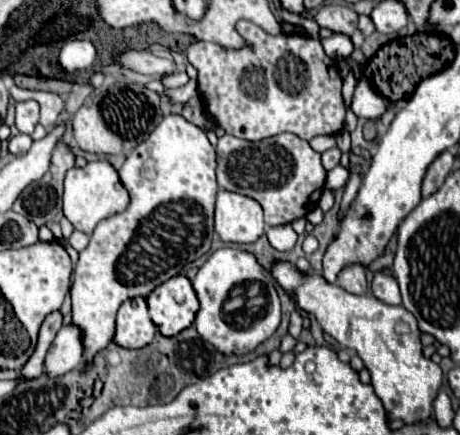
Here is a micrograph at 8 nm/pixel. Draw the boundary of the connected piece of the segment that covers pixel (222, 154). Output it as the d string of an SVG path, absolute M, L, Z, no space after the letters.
M280 133L256 143L234 135L222 135L216 145L216 155L216 177L220 189L256 199L264 209L266 225L284 225L304 217L320 199L326 181L320 153L294 133Z

